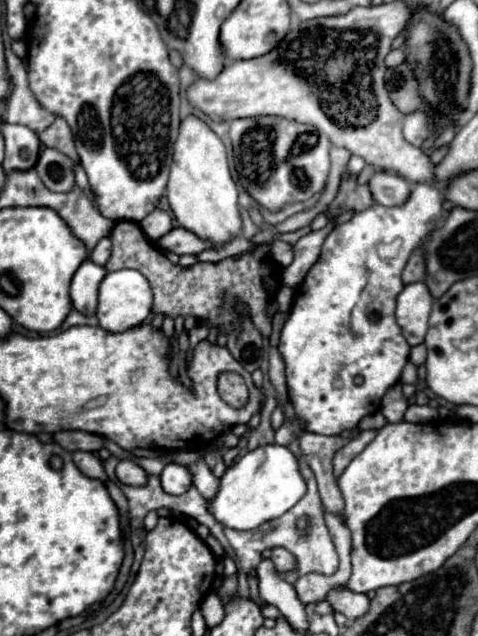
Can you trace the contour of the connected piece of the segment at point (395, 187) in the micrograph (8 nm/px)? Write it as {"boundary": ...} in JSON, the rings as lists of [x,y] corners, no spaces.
{"boundary":[[[375,171],[373,177],[369,179],[369,191],[379,205],[391,207],[391,205],[405,203],[407,195],[411,193],[411,187],[399,175],[387,171]]]}

